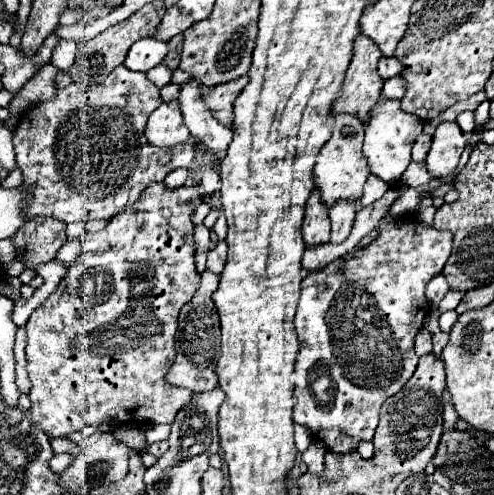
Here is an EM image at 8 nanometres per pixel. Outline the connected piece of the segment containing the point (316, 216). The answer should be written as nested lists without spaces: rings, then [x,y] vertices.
[[[313,191],[307,207],[305,207],[305,221],[303,221],[303,241],[305,247],[317,247],[329,241],[329,211],[319,199],[319,191]]]

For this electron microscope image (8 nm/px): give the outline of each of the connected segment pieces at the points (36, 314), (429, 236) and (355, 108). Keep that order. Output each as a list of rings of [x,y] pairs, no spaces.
[[[165,183],[149,185],[143,191],[143,197],[131,205],[131,209],[125,209],[123,215],[115,215],[109,225],[99,233],[87,233],[83,237],[83,251],[79,253],[77,261],[69,267],[67,275],[61,279],[57,289],[31,313],[27,321],[27,373],[31,379],[31,417],[33,425],[39,431],[45,431],[51,439],[53,437],[67,437],[71,431],[77,431],[85,425],[101,425],[101,423],[135,423],[135,425],[153,425],[153,423],[173,423],[177,413],[187,407],[193,399],[193,391],[189,389],[175,389],[169,387],[167,381],[163,381],[163,373],[167,373],[171,361],[175,359],[175,331],[177,331],[177,317],[185,303],[189,303],[199,289],[201,275],[195,269],[195,241],[193,231],[195,223],[191,221],[197,205],[201,203],[201,195],[191,187],[177,187],[169,189]]]
[[[383,217],[383,221],[379,221],[379,237],[377,241],[373,241],[369,247],[365,247],[363,251],[359,251],[353,259],[337,259],[333,263],[329,263],[327,267],[309,273],[303,283],[301,283],[301,299],[299,299],[299,307],[297,307],[297,315],[295,315],[295,327],[297,327],[297,335],[299,335],[299,355],[297,355],[297,363],[295,363],[295,373],[297,373],[297,381],[295,381],[295,409],[293,409],[293,421],[303,425],[305,429],[309,429],[313,433],[313,437],[321,443],[325,443],[325,447],[329,451],[335,453],[351,453],[357,451],[357,445],[361,441],[371,441],[379,423],[379,409],[381,405],[393,397],[397,391],[401,391],[405,387],[405,383],[411,379],[411,375],[417,369],[419,357],[413,351],[413,339],[417,335],[417,331],[423,327],[423,317],[427,315],[427,297],[425,297],[425,285],[431,281],[431,277],[435,277],[435,273],[439,273],[451,253],[451,233],[447,231],[437,231],[435,227],[427,227],[415,219],[399,219],[393,221],[387,217]]]
[[[359,35],[353,49],[353,61],[349,65],[343,93],[333,105],[333,113],[355,115],[363,125],[369,121],[371,109],[379,103],[383,79],[377,73],[377,61],[381,57],[377,45],[369,37]]]

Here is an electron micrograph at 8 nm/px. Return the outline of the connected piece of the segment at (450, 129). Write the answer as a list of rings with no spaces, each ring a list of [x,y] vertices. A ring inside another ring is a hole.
[[[443,121],[433,133],[433,145],[425,159],[431,177],[443,177],[451,173],[457,167],[465,145],[467,135],[461,131],[461,127],[455,121]]]

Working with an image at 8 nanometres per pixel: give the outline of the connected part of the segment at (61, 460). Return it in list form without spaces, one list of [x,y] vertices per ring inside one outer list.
[[[53,455],[51,457],[51,461],[49,461],[49,465],[51,465],[51,469],[55,469],[55,473],[61,473],[63,469],[67,469],[67,465],[71,465],[71,459],[75,459],[73,455]]]

